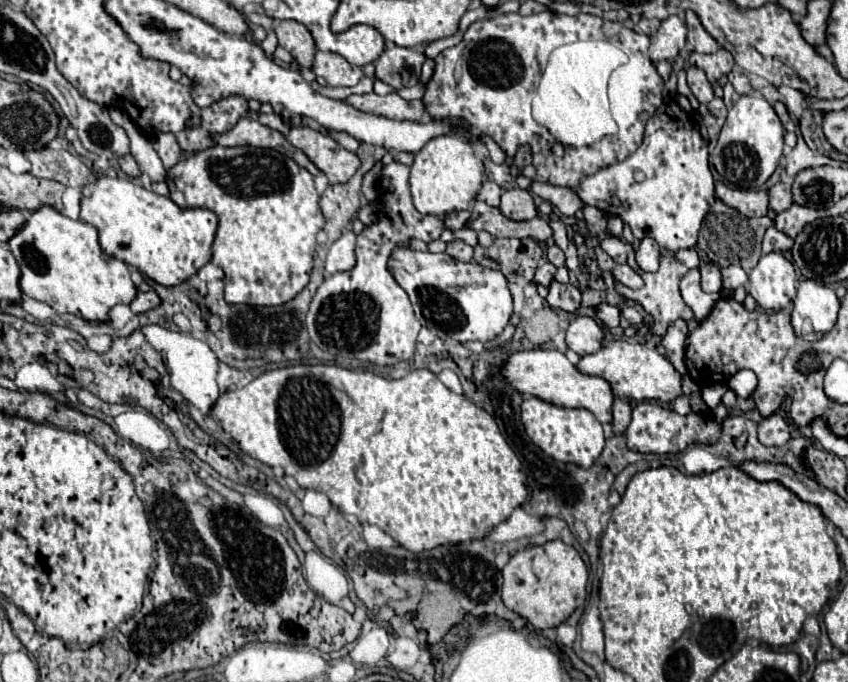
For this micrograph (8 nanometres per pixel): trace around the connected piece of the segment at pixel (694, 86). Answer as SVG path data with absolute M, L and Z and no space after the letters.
M688 67L686 75L688 75L688 87L692 89L694 97L700 103L704 103L704 105L710 103L710 99L714 97L714 93L712 93L712 85L706 79L706 73L702 69L698 69L698 67Z

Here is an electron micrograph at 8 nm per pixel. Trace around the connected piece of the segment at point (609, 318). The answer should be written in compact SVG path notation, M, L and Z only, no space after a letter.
M602 303L602 305L598 307L598 317L602 319L602 323L604 323L608 329L618 327L618 323L620 323L620 311L618 311L616 307L608 305L608 303Z

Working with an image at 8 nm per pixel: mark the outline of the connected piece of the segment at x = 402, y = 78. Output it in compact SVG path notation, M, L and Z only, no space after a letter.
M388 47L376 61L376 79L392 85L394 89L412 87L420 79L426 55L420 49Z

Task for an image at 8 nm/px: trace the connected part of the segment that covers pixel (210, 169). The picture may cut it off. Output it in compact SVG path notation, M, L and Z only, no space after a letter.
M210 147L180 161L168 171L166 183L170 187L170 199L182 209L204 207L218 215L218 233L212 245L212 263L218 265L226 277L224 299L226 303L246 305L282 305L294 299L310 281L316 233L324 227L324 215L320 211L320 197L314 187L314 179L306 169L300 169L292 159L272 149L258 147Z

